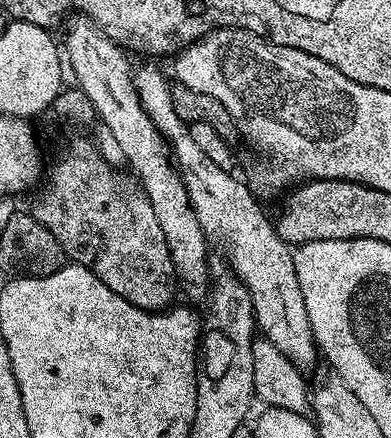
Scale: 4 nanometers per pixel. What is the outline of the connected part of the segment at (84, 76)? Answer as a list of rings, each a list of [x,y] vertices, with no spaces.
[[[74,16],[69,19],[69,22],[70,31],[66,34],[66,46],[64,42],[64,54],[68,59],[69,73],[70,70],[74,73],[74,78],[78,81],[75,82],[77,89],[82,90],[84,96],[88,96],[88,100],[92,100],[94,113],[100,120],[102,118],[104,128],[116,136],[116,142],[120,144],[122,149],[122,157],[127,165],[130,164],[130,166],[128,165],[129,173],[137,179],[142,191],[148,196],[148,200],[152,204],[152,212],[156,212],[156,220],[160,220],[160,228],[164,231],[164,240],[168,240],[168,248],[172,252],[174,276],[180,283],[181,293],[183,290],[190,298],[204,297],[203,299],[205,299],[212,286],[211,259],[206,258],[208,239],[196,220],[196,212],[190,203],[186,185],[182,182],[182,175],[172,157],[172,151],[162,133],[154,127],[154,121],[146,115],[146,110],[138,98],[138,93],[134,87],[132,65],[130,66],[126,60],[127,51],[118,43],[113,42],[107,34],[103,34],[91,18]]]

